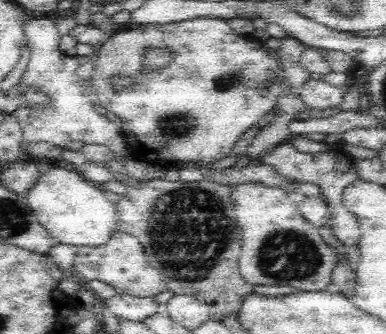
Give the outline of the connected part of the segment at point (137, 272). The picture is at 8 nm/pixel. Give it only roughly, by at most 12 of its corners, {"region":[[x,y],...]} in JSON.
{"region":[[114,232],[74,257],[79,282],[154,298],[166,282],[140,241]]}

